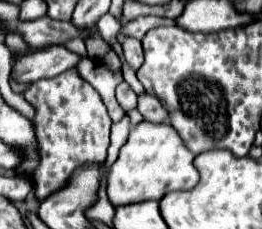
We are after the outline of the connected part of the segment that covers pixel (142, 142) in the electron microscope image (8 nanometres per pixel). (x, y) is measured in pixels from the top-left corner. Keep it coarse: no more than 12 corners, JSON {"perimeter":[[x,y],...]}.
{"perimeter":[[141,121],[111,167],[113,207],[189,191],[195,155]]}

